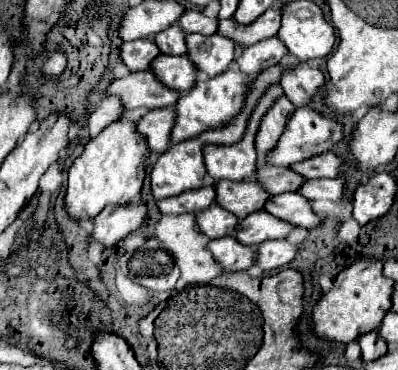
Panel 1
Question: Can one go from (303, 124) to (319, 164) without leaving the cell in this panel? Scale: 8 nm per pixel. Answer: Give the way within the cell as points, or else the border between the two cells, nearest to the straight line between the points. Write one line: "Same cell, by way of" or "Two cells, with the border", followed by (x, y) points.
Two cells, with the border (289, 167), (294, 163), (310, 159), (314, 155), (319, 155), (332, 149)

